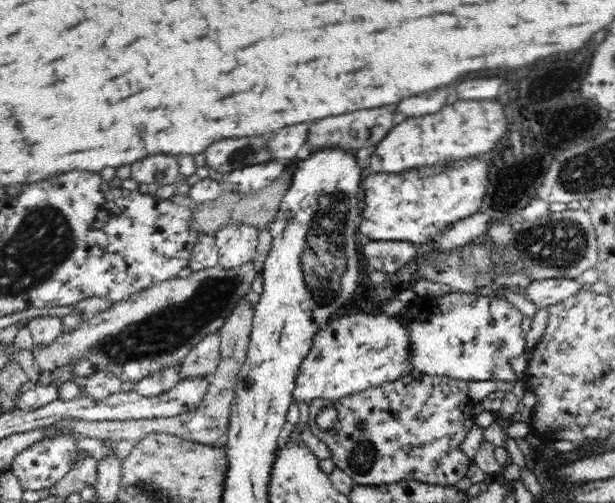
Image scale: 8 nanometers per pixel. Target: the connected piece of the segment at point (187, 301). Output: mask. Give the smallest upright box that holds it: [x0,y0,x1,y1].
[32,259,262,385]

